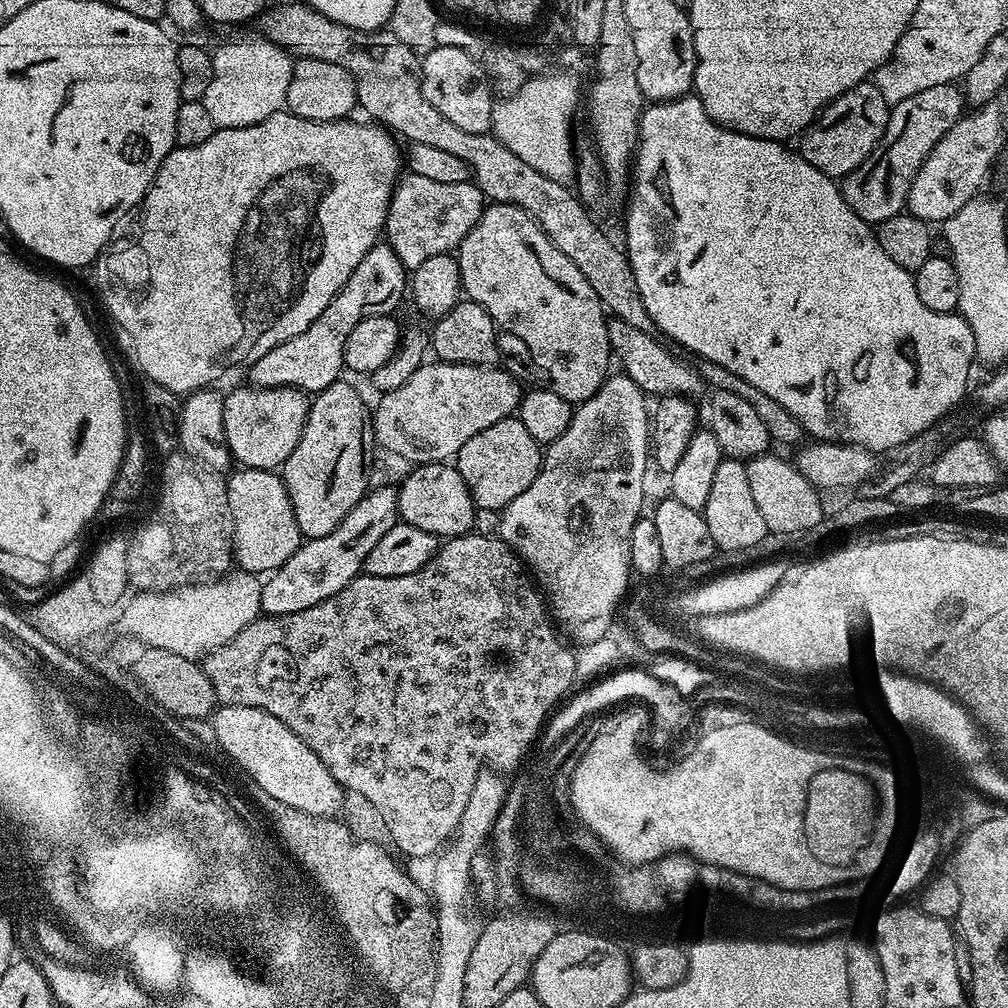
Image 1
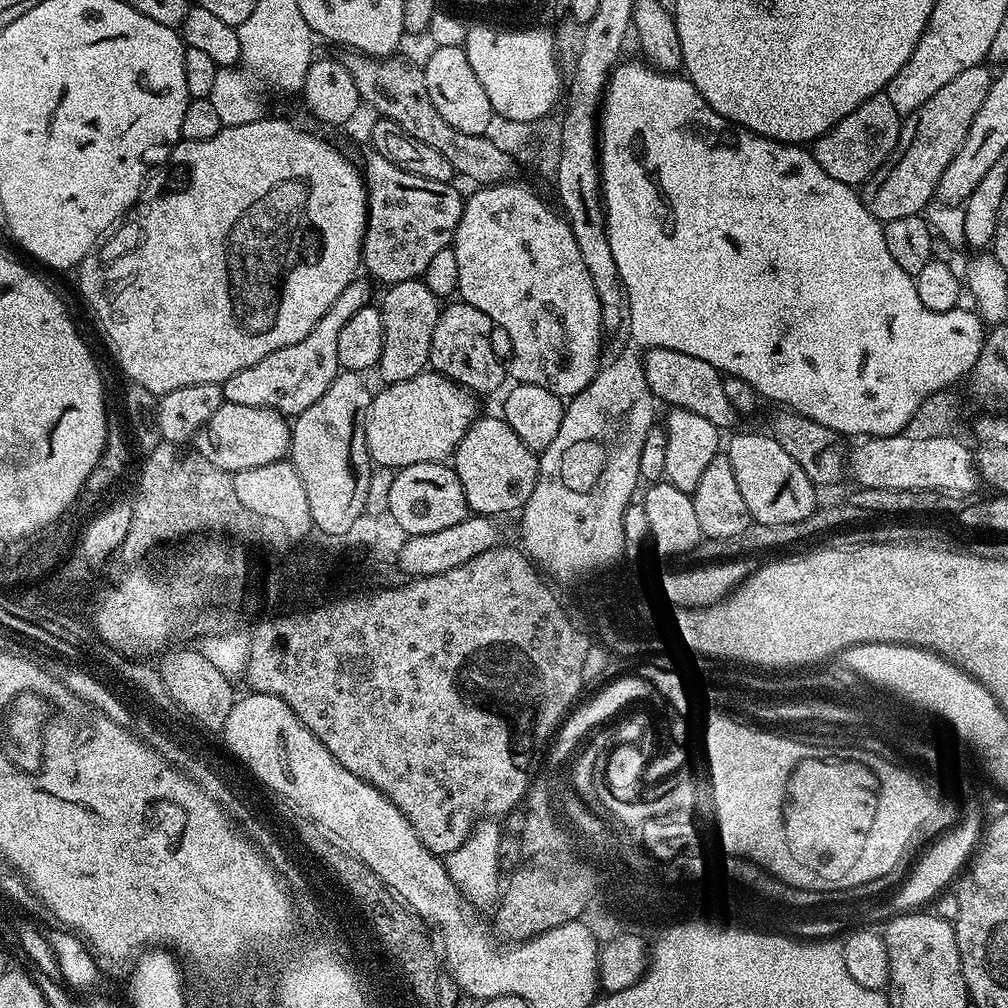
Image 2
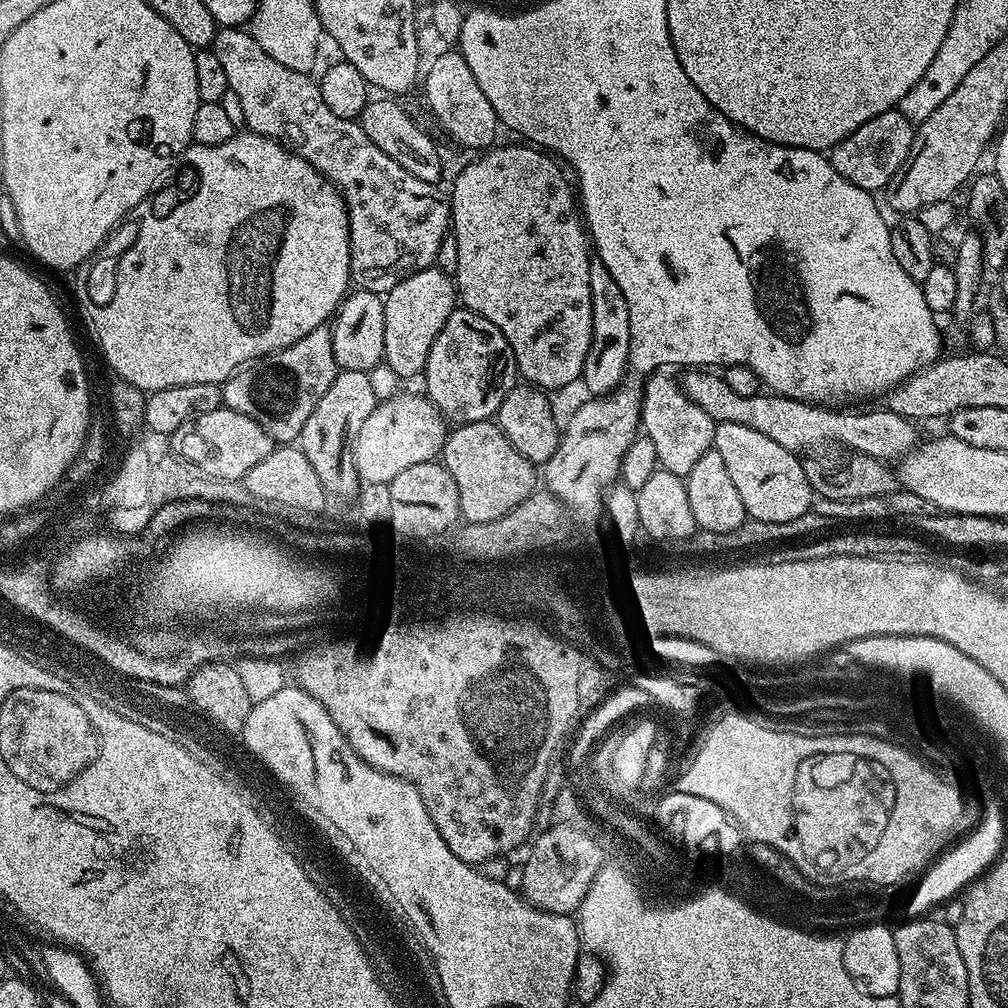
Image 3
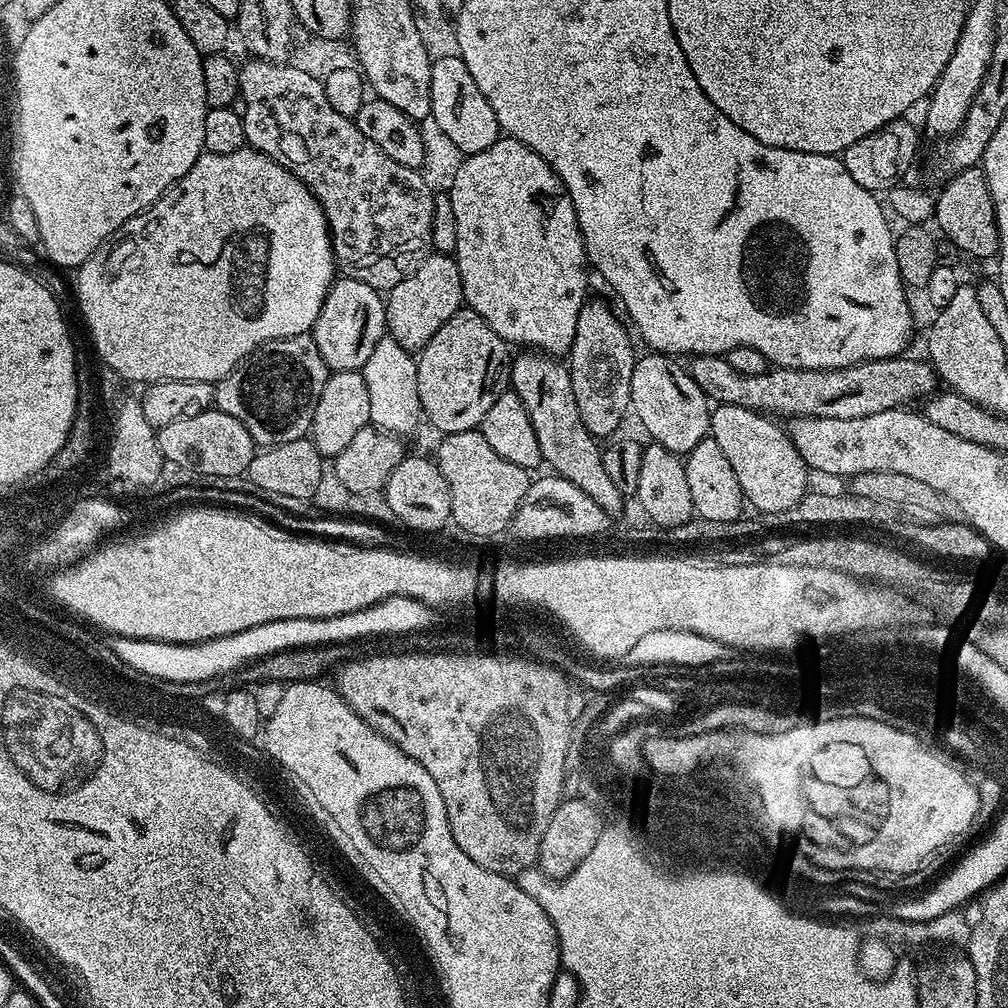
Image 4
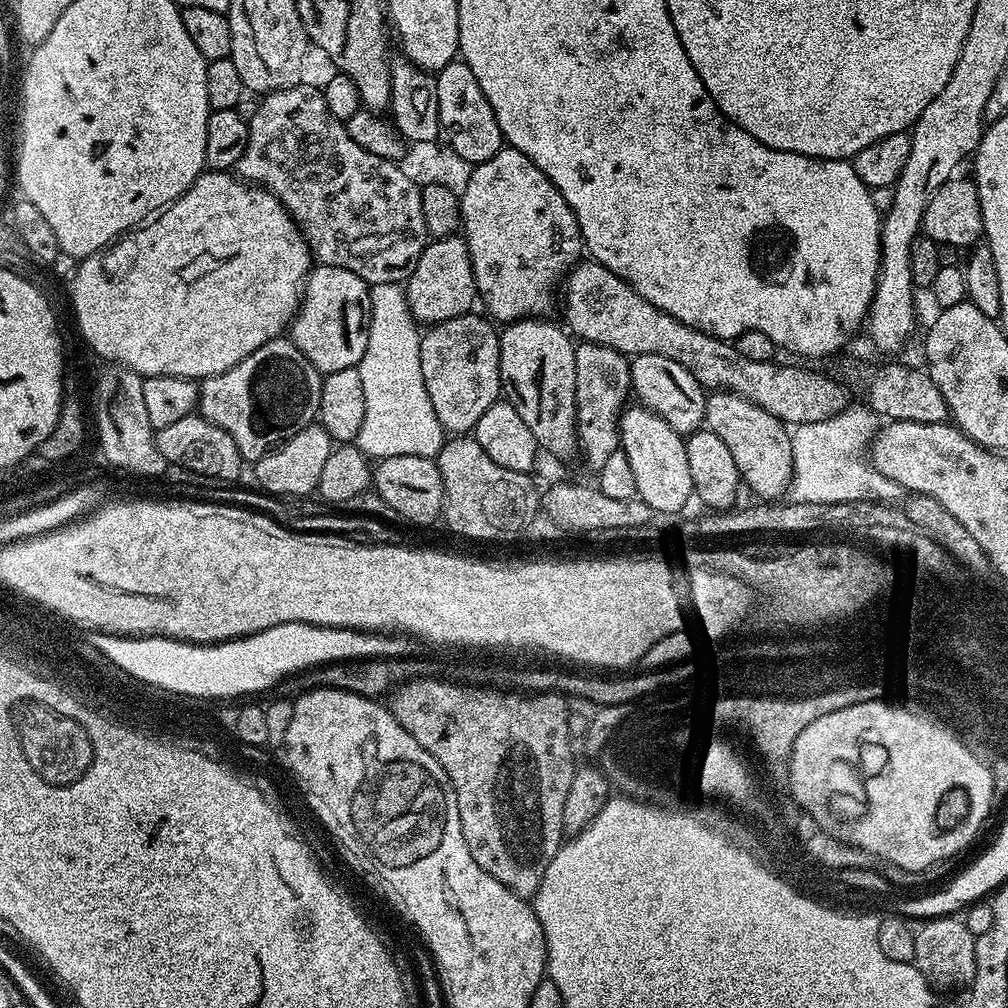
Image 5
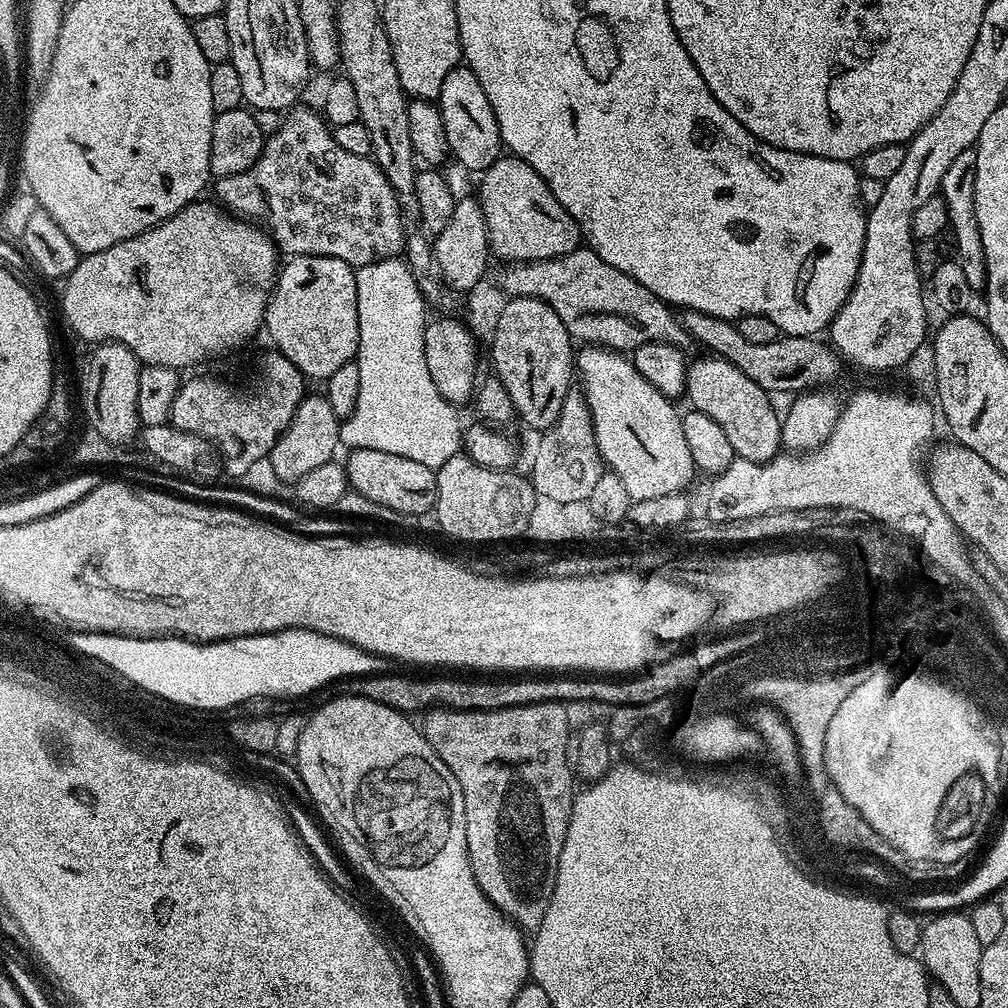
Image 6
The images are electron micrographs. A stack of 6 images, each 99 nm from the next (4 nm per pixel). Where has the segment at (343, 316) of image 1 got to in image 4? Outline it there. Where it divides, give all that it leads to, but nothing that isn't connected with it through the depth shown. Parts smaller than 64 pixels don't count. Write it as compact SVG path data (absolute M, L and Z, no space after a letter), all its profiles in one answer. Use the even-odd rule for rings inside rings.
M311 335L271 340L240 361L233 372L215 381L214 404L219 411L230 414L230 418L238 418L238 422L242 422L246 430L250 430L253 444L261 449L276 448L286 442L305 439L311 433L314 406L318 406L322 386L326 386L329 375L330 370L322 354L318 354L318 346L313 342Z

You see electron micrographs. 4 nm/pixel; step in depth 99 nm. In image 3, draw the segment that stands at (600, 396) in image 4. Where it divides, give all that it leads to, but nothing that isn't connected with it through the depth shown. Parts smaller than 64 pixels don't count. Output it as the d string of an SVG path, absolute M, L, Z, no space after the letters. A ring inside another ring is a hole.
M589 259L590 266L590 318L592 333L590 348L586 354L582 384L589 388L593 397L606 396L620 387L625 379L624 372L629 371L630 354L630 310L626 310L626 298L610 270L601 260Z

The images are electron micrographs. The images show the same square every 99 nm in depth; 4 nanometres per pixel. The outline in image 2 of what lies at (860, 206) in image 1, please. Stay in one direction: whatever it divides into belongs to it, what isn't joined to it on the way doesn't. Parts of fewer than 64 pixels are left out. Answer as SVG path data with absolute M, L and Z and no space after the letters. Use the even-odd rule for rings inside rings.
M981 63L962 71L921 108L906 116L900 129L898 151L862 185L863 202L876 220L887 222L894 218L918 216L925 211L924 207L927 209L933 203L931 200L936 196L942 174L946 174L946 166L950 166L960 153L974 118L978 110L982 110L982 104L992 89L994 72L986 67Z

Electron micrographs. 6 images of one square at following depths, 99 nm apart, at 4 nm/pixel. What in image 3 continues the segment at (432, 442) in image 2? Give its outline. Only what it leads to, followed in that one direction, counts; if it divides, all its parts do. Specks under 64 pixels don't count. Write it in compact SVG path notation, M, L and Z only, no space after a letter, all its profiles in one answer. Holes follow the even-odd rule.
M403 392L379 401L376 409L370 414L370 418L366 418L366 422L362 422L358 434L352 440L352 454L356 473L359 474L365 485L370 483L389 485L394 478L398 478L398 474L402 474L402 470L410 470L410 466L418 466L422 462L433 462L443 453L444 440L450 431L444 417L428 401L427 395L415 396L412 392Z

